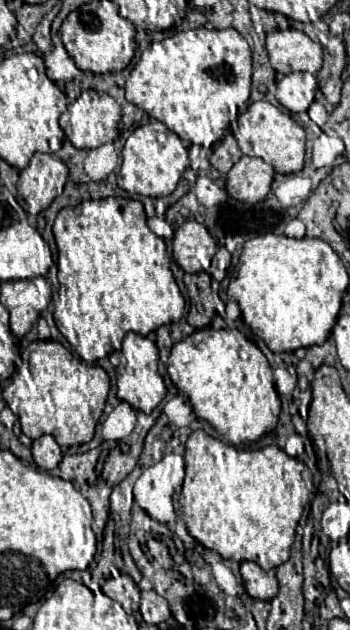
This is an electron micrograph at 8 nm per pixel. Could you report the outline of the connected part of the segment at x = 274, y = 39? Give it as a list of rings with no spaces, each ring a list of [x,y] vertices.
[[[273,30],[267,34],[269,62],[279,74],[311,72],[317,74],[323,64],[323,48],[301,30]]]

